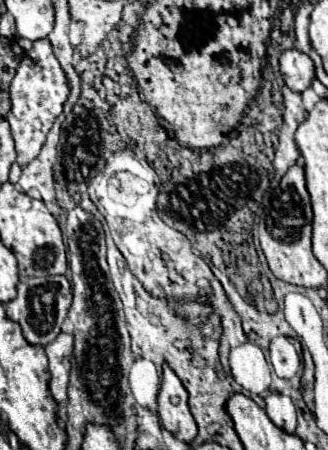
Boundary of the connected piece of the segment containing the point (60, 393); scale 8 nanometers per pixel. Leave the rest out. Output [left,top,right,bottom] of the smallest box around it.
[45,334,73,412]

